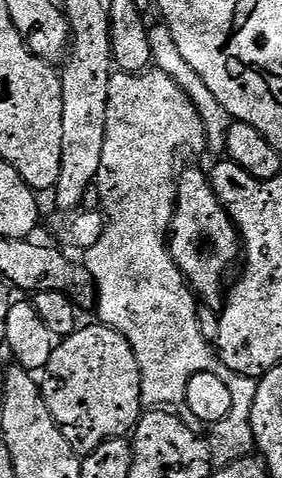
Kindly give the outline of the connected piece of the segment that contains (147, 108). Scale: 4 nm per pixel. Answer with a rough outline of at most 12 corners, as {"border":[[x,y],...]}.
{"border":[[112,73],[84,253],[98,321],[133,348],[143,405],[229,378],[170,254],[193,100]]}

